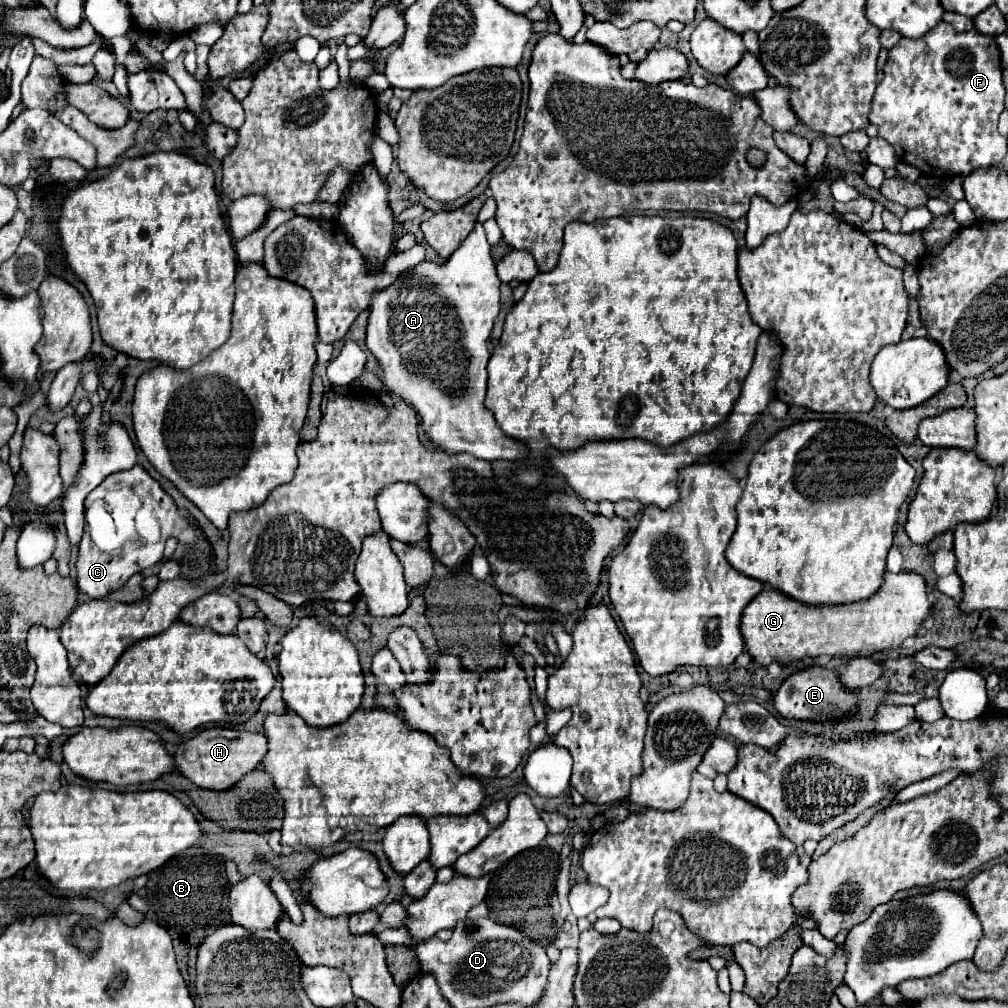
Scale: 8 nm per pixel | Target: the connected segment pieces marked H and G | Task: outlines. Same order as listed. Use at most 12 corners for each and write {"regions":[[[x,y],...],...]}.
{"regions":[[[211,728],[181,744],[177,770],[229,790],[267,754],[267,738]],[[925,580],[807,606],[761,590],[741,616],[759,666],[873,654],[915,636]]]}

